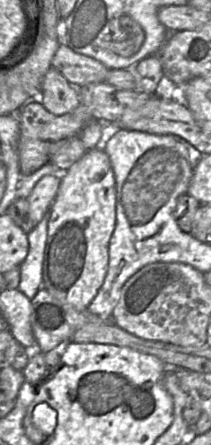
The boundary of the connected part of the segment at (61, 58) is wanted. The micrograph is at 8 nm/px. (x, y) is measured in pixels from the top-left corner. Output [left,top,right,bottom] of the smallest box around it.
[52,45,108,88]

